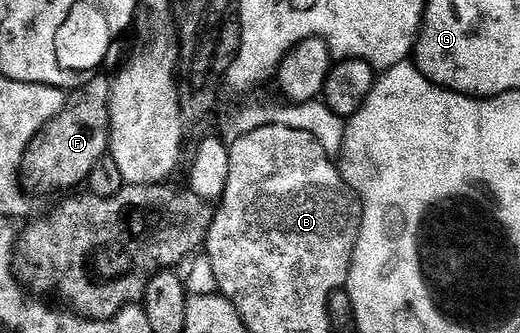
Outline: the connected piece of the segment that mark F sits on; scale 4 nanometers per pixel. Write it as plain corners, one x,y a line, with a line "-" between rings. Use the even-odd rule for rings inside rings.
101,74
93,75
85,79
81,88
75,89
67,97
64,109
62,109
39,134
33,138
28,153
24,155
23,175
32,184
41,184
44,188
68,188
71,184
83,185
88,175
98,166
100,160
109,155
108,135
110,134
110,94
112,85
109,77

